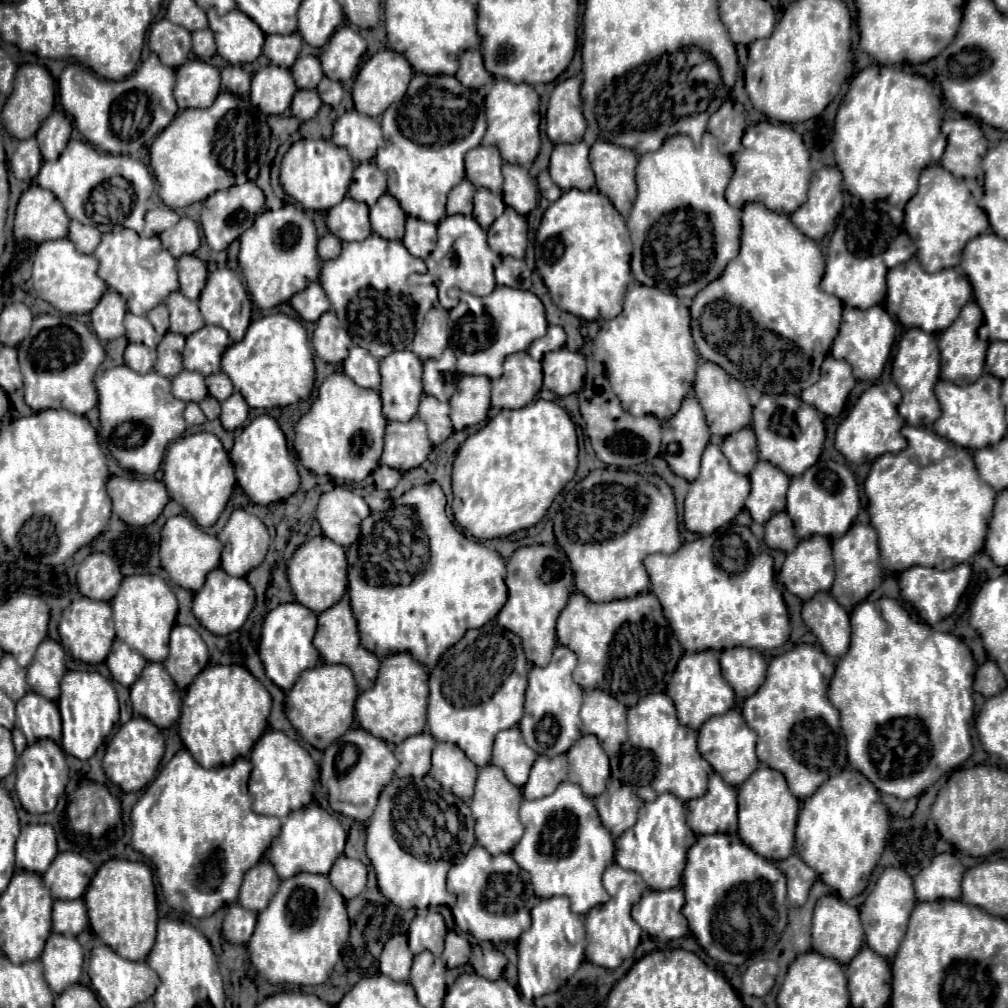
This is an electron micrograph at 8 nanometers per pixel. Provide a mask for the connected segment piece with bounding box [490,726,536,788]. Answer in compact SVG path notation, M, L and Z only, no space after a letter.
M518 726L496 734L490 762L500 766L512 784L520 788L526 784L534 760L536 760L536 752L532 752L532 748L524 744Z

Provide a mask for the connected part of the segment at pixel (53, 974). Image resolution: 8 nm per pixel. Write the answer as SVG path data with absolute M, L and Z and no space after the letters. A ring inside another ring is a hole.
M52 932L40 956L40 962L44 966L44 978L48 980L48 986L60 994L80 980L84 962L82 946L72 936Z

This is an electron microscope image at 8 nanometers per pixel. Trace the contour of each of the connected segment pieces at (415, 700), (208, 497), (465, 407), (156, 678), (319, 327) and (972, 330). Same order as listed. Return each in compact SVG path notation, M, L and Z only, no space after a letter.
M408 652L386 656L380 664L376 684L364 690L356 700L356 722L366 732L382 738L388 744L400 744L408 736L420 734L426 726L428 672Z
M210 432L182 436L168 446L162 468L164 468L164 484L168 488L170 498L182 504L186 512L198 522L198 526L202 528L212 526L222 514L236 484L234 466L222 442Z
M462 376L450 398L450 420L454 430L480 424L490 408L490 380L486 376Z
M148 662L138 680L130 686L132 710L158 728L170 728L180 716L180 690L160 662Z
M328 310L324 316L320 316L312 334L312 346L316 350L316 356L326 362L342 362L348 356L350 342L352 340L348 332L344 332L344 328L340 328L340 322L336 320L336 312Z
M972 300L968 302L960 316L954 320L954 324L940 333L938 338L938 348L940 348L940 378L950 380L954 384L972 384L982 376L982 368L984 368L984 356L986 356L986 348L988 342L978 338L978 328L982 326L982 312L980 306Z

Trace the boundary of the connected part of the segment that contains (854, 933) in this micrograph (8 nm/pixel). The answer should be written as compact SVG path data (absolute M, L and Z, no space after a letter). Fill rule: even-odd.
M822 896L816 902L814 918L812 918L812 948L816 952L820 952L822 956L834 958L840 964L844 964L844 962L848 964L860 950L860 946L864 942L862 938L864 938L864 930L862 930L860 916L858 916L856 908L848 906L846 902L842 902L836 896Z

